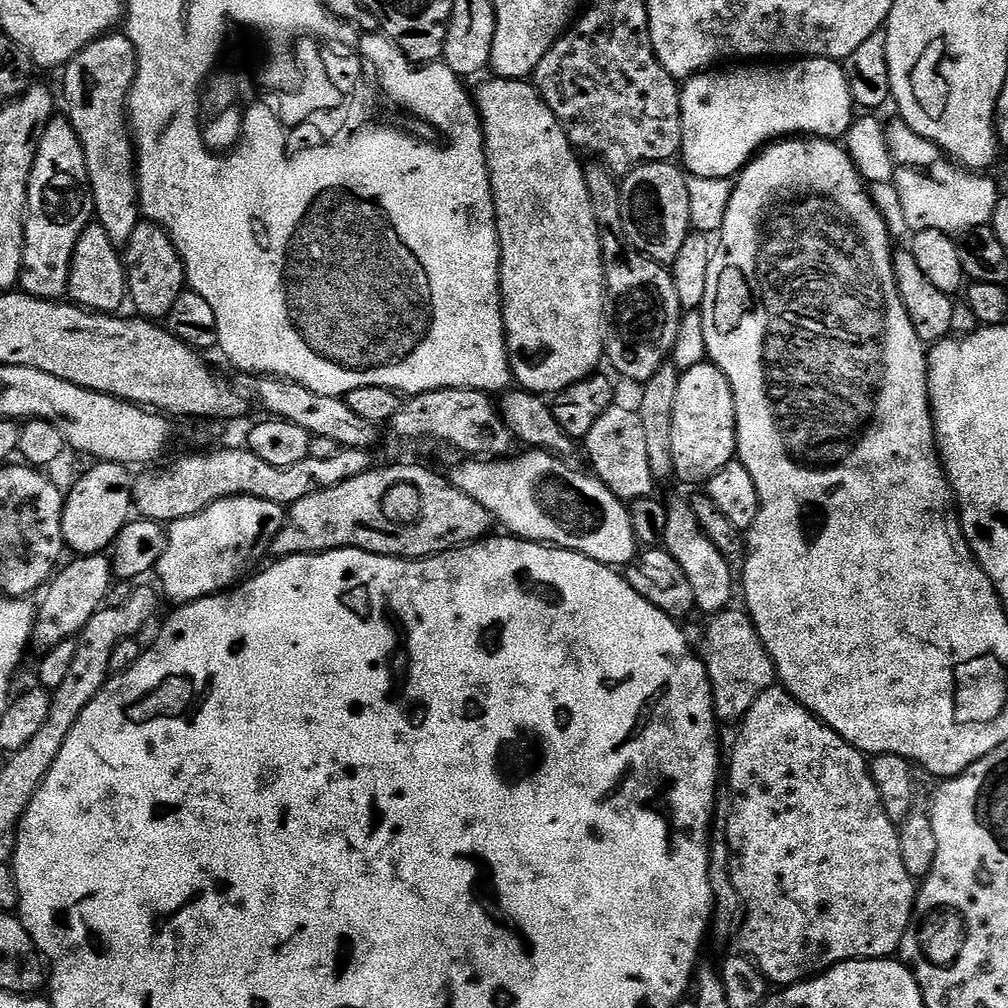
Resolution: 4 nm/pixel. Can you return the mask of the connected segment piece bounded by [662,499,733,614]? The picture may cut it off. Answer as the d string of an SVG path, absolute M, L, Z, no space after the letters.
M669 499L667 506L666 534L662 548L673 556L674 562L682 568L682 573L686 576L686 580L690 582L695 607L699 611L708 612L707 614L725 611L733 603L733 565L716 549L714 542L710 542L710 538L702 530L702 526L698 526L698 518L687 499Z

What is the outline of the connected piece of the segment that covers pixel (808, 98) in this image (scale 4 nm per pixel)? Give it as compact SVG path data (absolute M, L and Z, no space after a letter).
M814 56L796 58L791 62L744 62L739 66L741 68L724 66L719 70L705 70L683 81L680 150L685 164L683 167L691 175L727 180L739 174L769 142L781 138L844 138L847 135L854 121L854 105L843 63Z

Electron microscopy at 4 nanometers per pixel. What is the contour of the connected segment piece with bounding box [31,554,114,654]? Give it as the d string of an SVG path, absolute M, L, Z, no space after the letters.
M107 555L76 556L66 564L53 575L50 583L43 589L44 601L39 601L36 610L36 625L32 631L31 643L35 647L37 644L41 648L40 652L44 654L54 646L80 634L90 622L90 618L105 607L107 592L114 583L112 562Z

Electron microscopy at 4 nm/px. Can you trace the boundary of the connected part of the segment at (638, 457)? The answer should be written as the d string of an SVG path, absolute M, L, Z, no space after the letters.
M620 402L613 403L611 408L594 422L590 434L582 441L582 452L588 455L591 471L600 481L617 496L619 500L631 502L638 498L653 495L658 481L650 474L650 457L646 451L646 433L642 427L642 418L635 407L623 408Z

